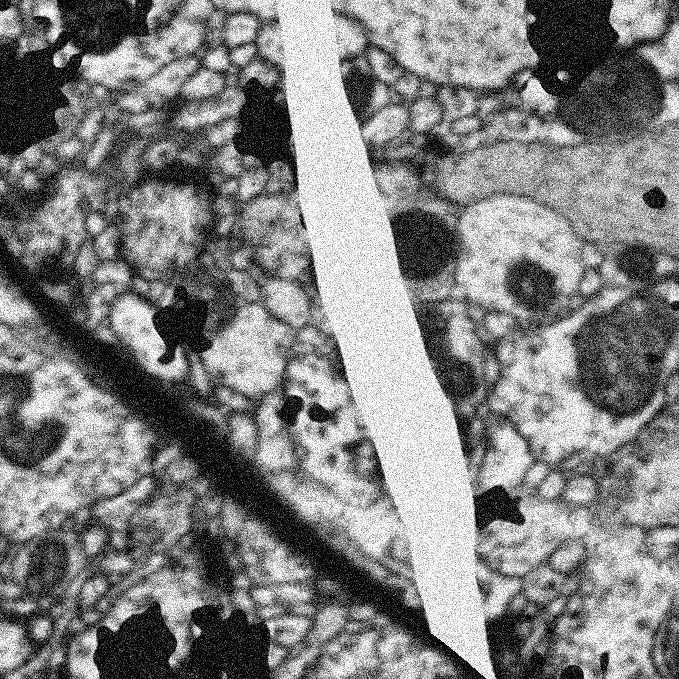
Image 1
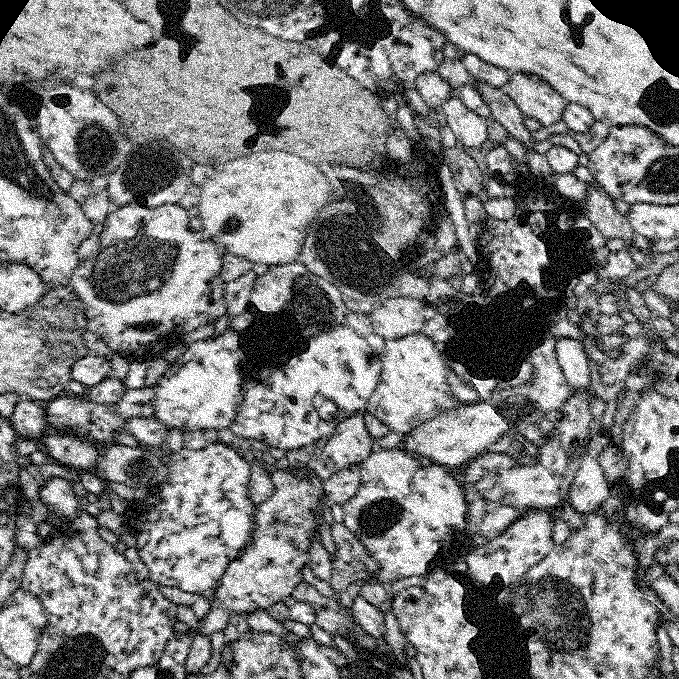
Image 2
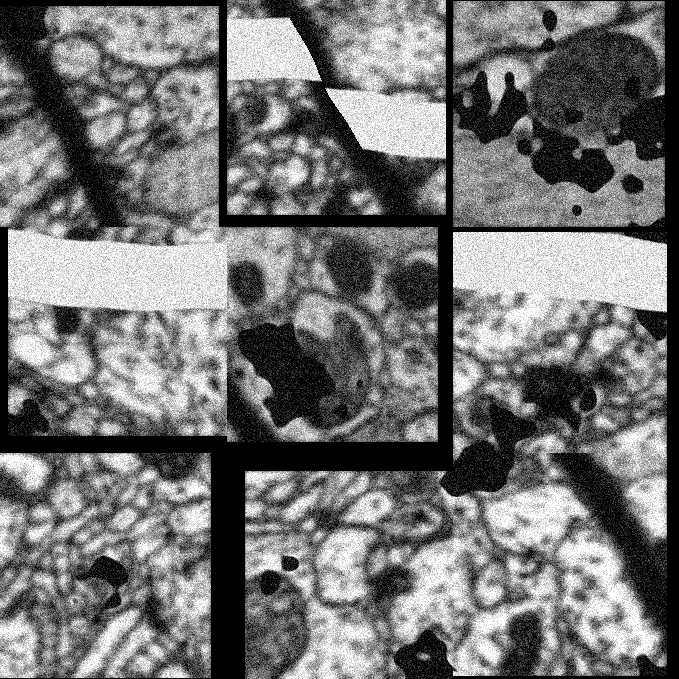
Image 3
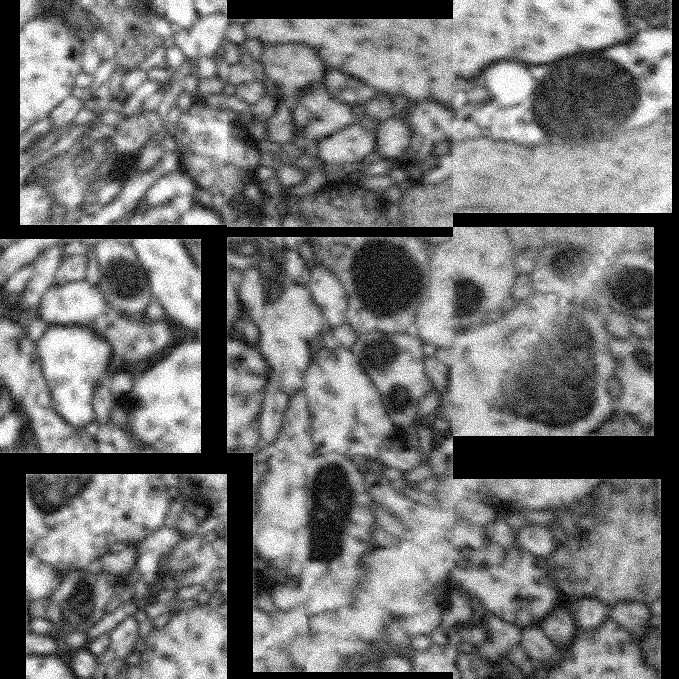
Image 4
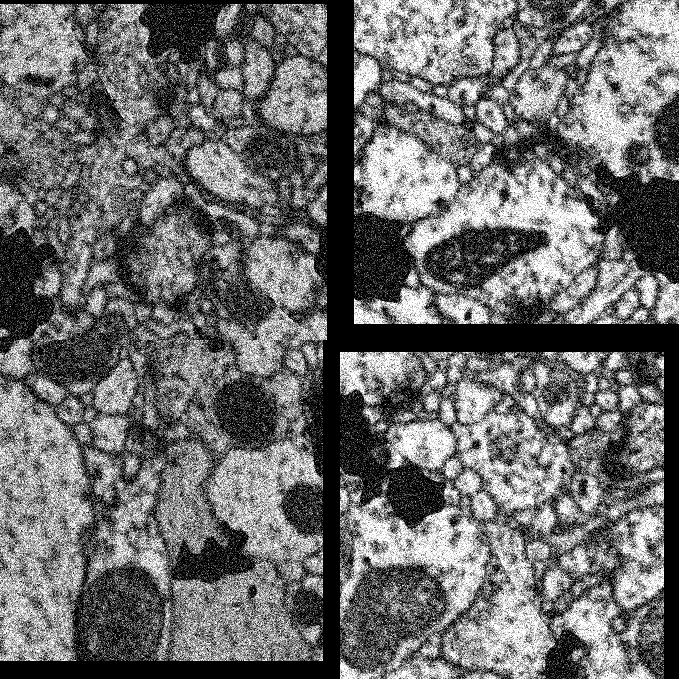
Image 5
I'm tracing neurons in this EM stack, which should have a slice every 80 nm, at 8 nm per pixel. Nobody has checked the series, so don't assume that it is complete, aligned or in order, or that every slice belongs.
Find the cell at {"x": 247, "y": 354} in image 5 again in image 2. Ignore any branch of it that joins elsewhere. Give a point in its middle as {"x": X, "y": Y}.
{"x": 401, "y": 317}

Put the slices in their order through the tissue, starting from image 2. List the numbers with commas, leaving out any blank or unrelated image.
2, 3, 4, 1, 5

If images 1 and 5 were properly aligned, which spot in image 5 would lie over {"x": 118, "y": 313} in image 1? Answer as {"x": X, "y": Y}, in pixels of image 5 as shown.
{"x": 211, "y": 156}

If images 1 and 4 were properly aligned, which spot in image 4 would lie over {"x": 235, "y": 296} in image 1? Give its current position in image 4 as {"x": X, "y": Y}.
{"x": 284, "y": 270}

